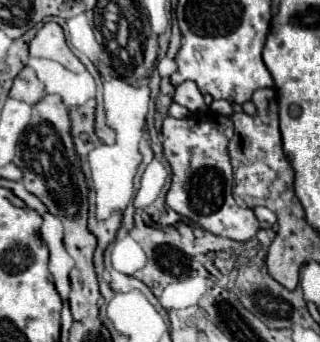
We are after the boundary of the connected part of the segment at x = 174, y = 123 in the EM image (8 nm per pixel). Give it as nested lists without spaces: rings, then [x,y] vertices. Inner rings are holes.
[[[196,113],[184,119],[166,117],[162,135],[164,157],[172,167],[172,185],[166,193],[166,205],[214,235],[234,241],[252,239],[260,223],[252,209],[238,207],[232,197],[234,177],[228,157],[228,141],[234,135],[232,121],[216,113]]]

